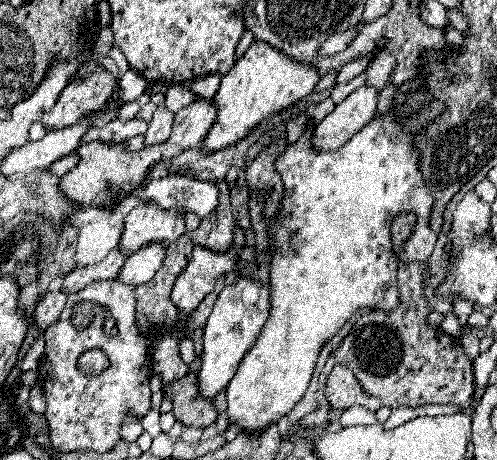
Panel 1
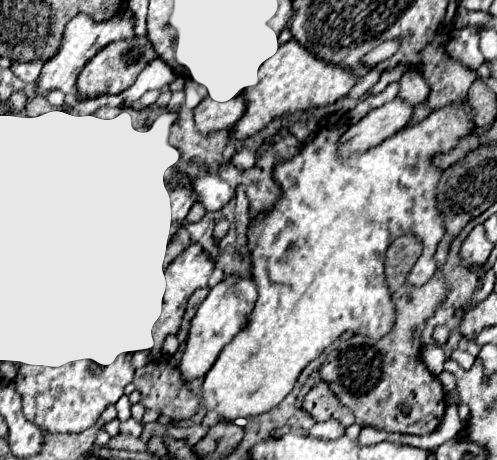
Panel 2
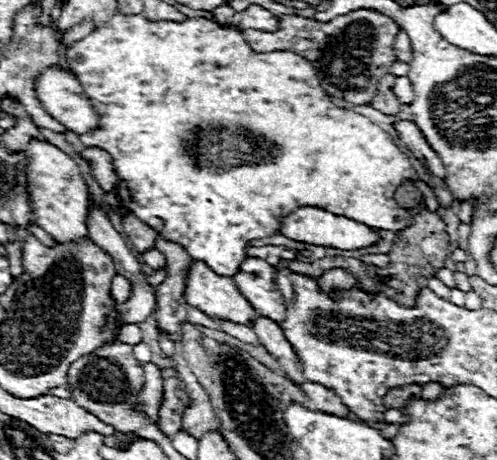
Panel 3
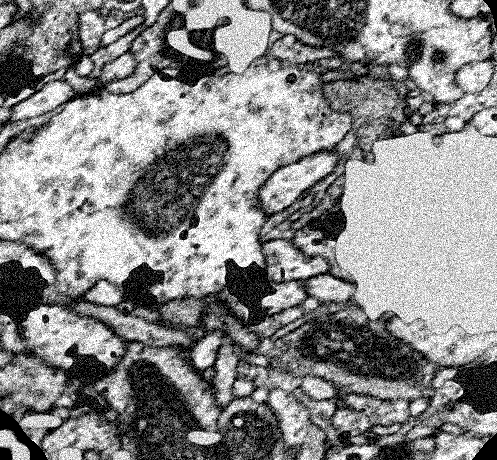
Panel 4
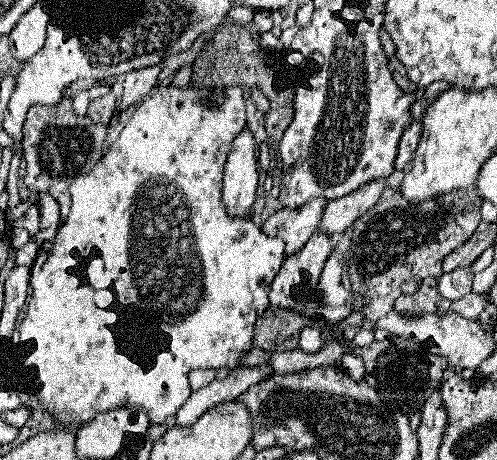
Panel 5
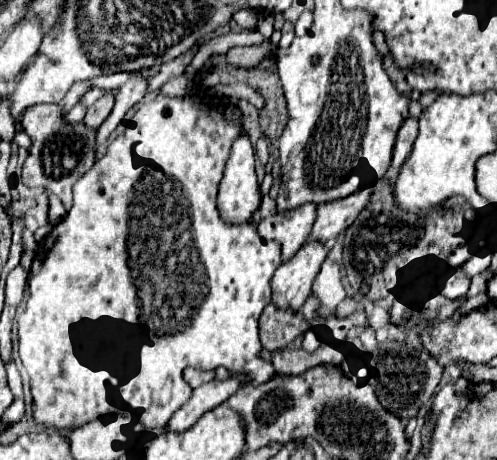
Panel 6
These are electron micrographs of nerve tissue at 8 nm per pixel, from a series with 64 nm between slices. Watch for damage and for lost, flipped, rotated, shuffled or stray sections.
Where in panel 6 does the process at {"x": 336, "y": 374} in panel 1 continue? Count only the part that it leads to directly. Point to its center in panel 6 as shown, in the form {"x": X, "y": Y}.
{"x": 100, "y": 111}

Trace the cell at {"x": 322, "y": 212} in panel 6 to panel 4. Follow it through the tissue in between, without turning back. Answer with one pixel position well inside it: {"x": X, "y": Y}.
{"x": 328, "y": 288}

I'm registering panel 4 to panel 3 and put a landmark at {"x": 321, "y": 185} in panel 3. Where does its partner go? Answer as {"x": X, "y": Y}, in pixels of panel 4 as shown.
{"x": 268, "y": 147}

